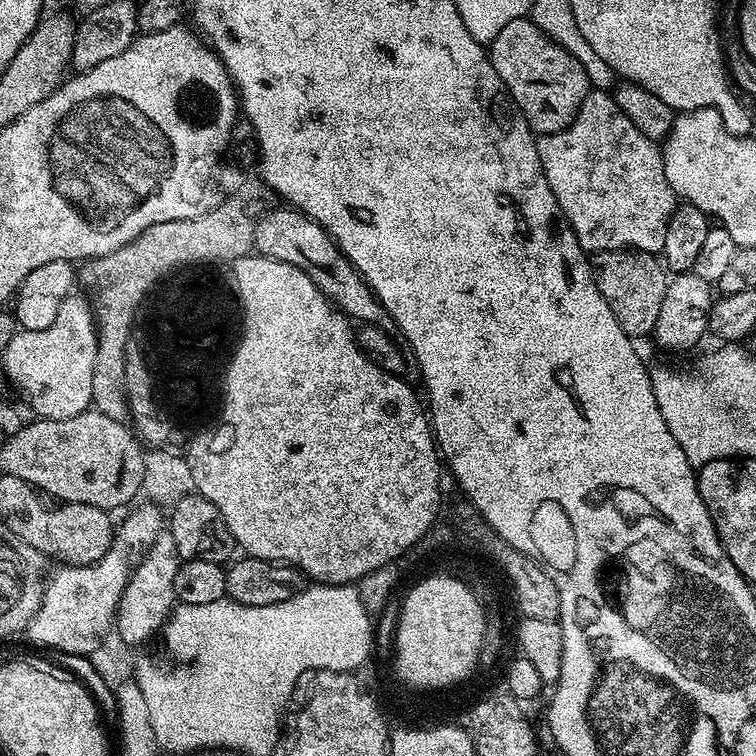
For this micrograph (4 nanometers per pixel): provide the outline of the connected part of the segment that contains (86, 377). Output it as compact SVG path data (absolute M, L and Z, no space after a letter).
M71 294L61 302L58 306L57 318L51 322L50 326L42 330L18 330L14 334L14 338L10 338L10 342L2 349L4 356L4 372L24 391L24 396L28 399L28 404L33 408L37 417L46 420L61 420L62 418L74 418L74 414L82 414L92 408L92 387L94 386L94 358L96 357L96 317L94 309L87 299L84 300L78 294Z

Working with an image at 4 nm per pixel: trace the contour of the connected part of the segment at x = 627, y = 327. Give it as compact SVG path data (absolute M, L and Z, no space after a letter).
M623 248L595 253L590 263L594 282L602 298L606 298L606 306L610 306L614 318L618 318L618 326L622 326L627 336L651 337L656 330L662 297L666 294L666 286L670 279L665 265L653 253Z

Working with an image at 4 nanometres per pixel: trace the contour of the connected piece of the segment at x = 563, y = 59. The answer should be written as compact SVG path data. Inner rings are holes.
M528 16L514 18L494 38L487 49L488 59L512 101L536 134L561 132L574 122L582 102L589 94L586 70L578 66L578 58L558 46Z

